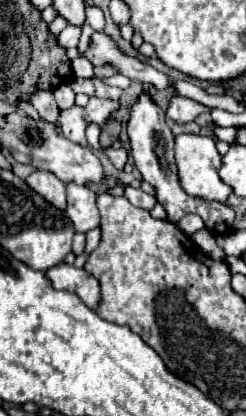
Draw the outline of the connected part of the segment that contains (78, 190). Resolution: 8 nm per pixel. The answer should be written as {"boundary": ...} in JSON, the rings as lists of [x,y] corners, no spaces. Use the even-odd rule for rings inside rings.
{"boundary":[[[68,184],[68,208],[66,214],[74,224],[76,232],[90,232],[92,228],[100,226],[100,214],[96,208],[96,194],[88,186]]]}

